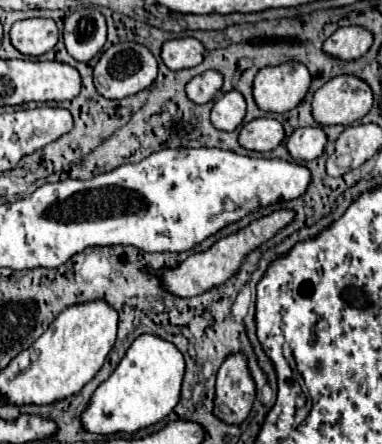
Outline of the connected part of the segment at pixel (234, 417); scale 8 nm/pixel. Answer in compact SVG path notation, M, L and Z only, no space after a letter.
M242 352L230 354L216 376L214 414L228 424L240 424L248 418L254 398L256 384L248 370L248 358Z

